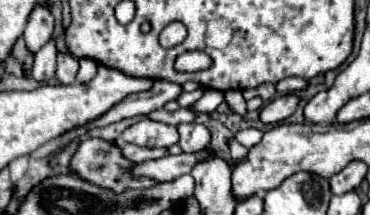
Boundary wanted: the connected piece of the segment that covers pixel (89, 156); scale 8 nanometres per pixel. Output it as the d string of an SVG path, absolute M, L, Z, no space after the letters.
M103 139L81 141L77 153L73 155L71 167L79 177L87 179L89 183L111 189L115 193L121 193L133 187L155 185L155 181L147 177L133 179L131 175L127 175L127 169L133 167L133 163L121 155L115 143L109 143Z

